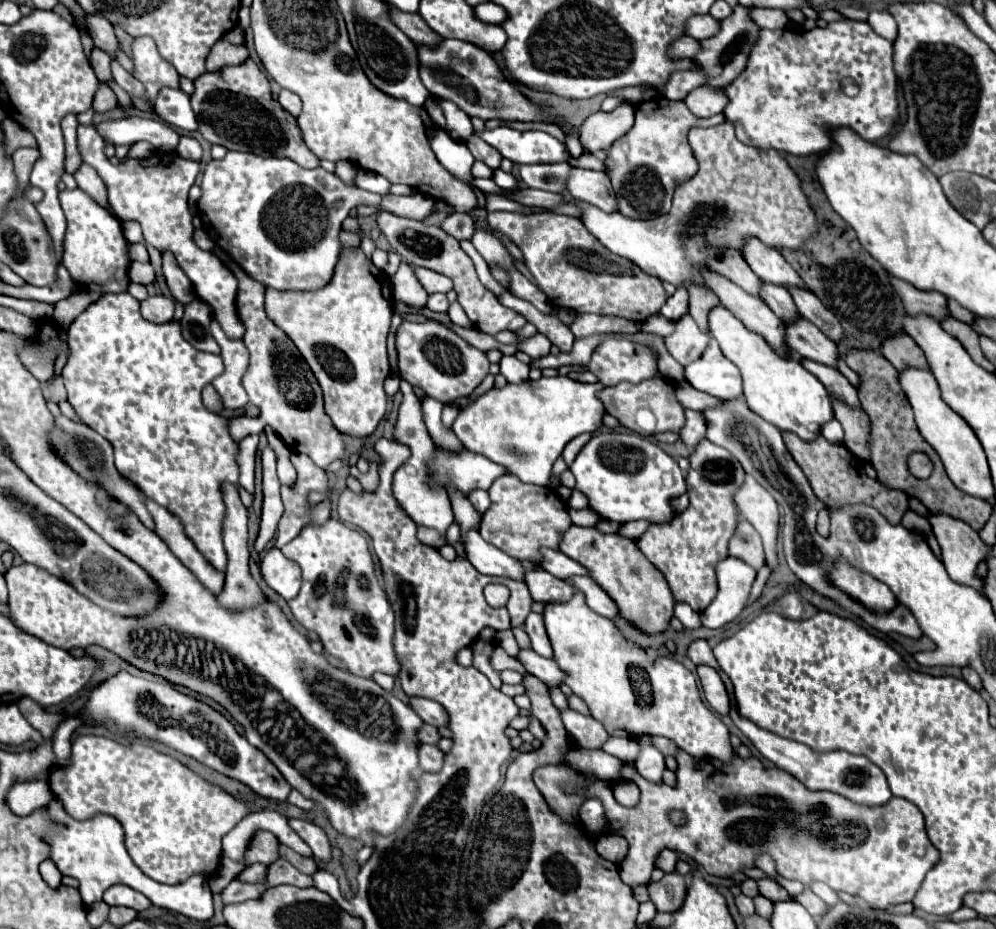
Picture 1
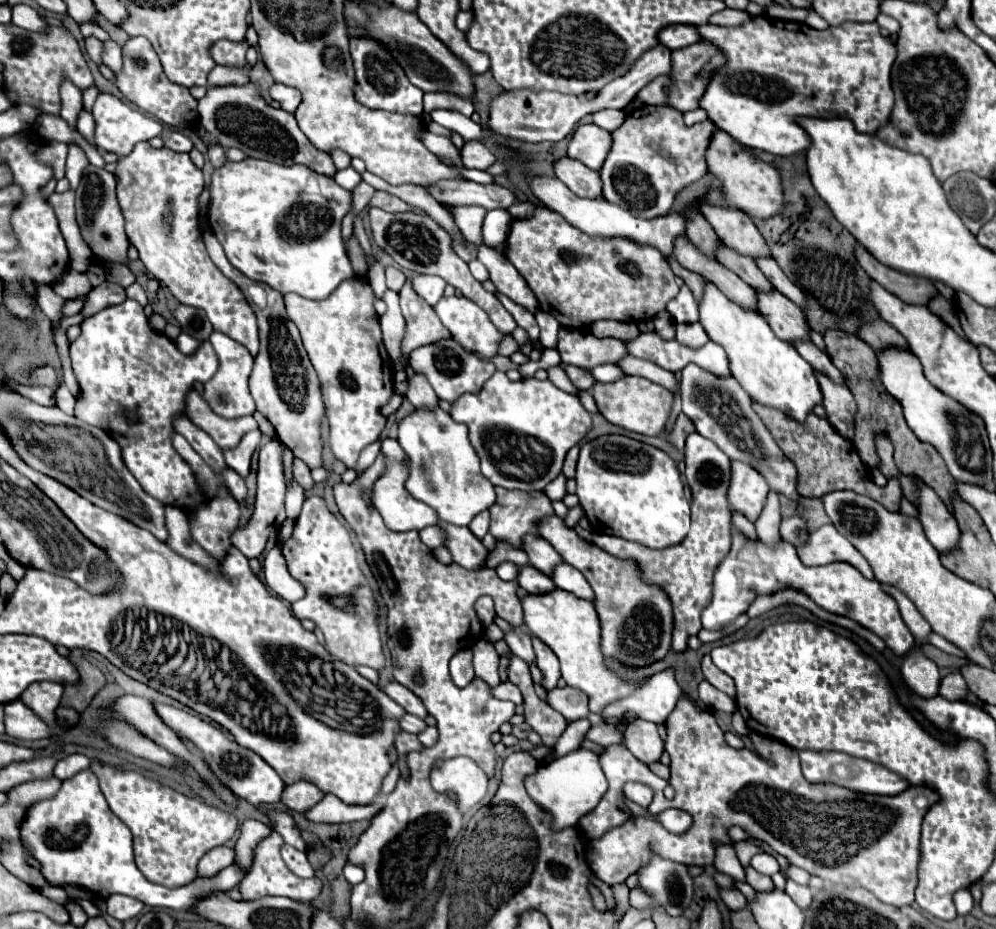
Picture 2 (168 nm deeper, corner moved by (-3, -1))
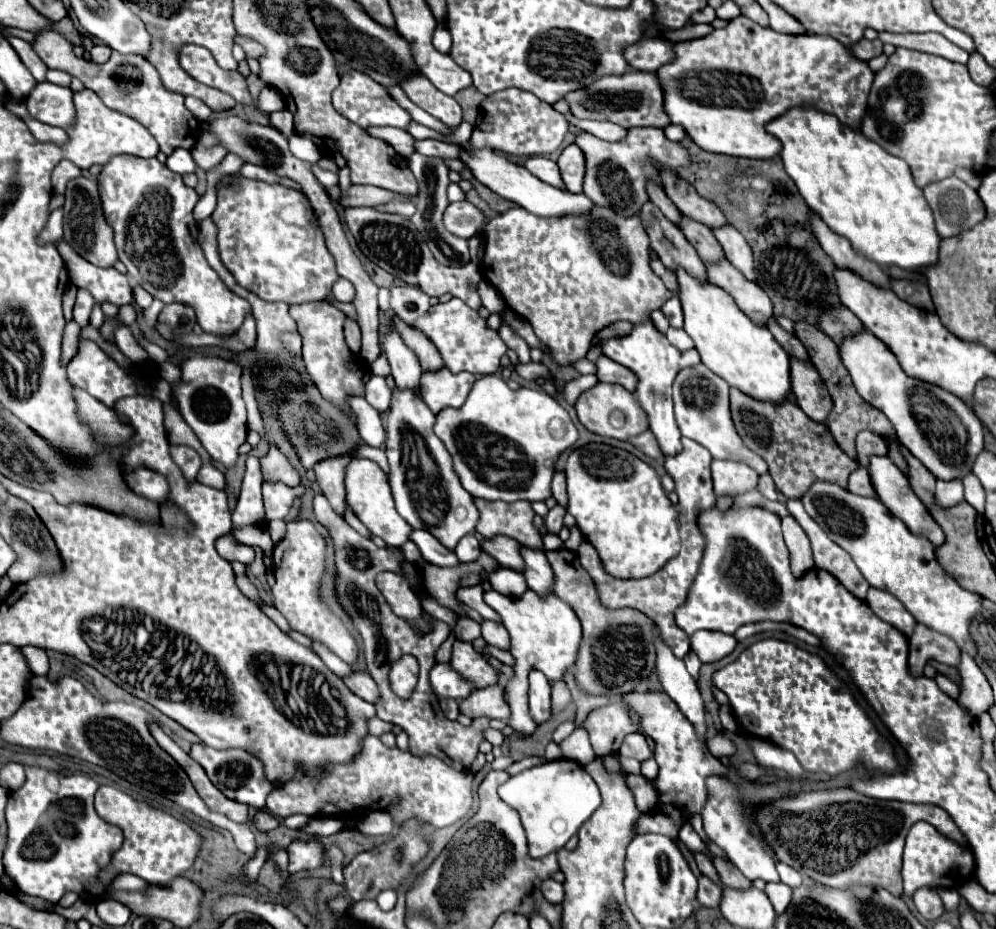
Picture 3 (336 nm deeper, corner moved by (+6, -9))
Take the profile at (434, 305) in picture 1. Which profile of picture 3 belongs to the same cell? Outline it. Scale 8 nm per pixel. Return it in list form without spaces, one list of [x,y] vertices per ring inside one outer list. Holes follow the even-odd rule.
[[[461,299],[433,305],[423,317],[413,323],[413,327],[429,337],[429,341],[433,341],[451,373],[467,371],[473,375],[491,375],[499,369],[499,359],[507,353],[507,347],[501,341],[499,333],[491,331],[485,319],[475,309],[467,307]]]

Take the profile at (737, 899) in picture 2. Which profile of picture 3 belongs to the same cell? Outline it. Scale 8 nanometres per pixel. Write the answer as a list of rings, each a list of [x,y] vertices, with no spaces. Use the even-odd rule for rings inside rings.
[[[705,875],[699,877],[699,889],[697,889],[697,901],[705,907],[719,907],[721,887],[717,883],[711,883]]]

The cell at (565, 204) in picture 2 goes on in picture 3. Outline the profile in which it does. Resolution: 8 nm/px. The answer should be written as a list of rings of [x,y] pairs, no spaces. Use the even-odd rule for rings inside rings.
[[[459,149],[459,159],[463,165],[473,173],[473,177],[489,187],[493,193],[501,195],[503,199],[509,199],[521,207],[525,207],[529,213],[539,217],[563,217],[563,215],[581,215],[587,213],[587,209],[593,207],[593,201],[585,197],[583,193],[575,195],[557,187],[551,187],[547,183],[541,183],[535,175],[531,175],[523,165],[515,165],[509,159],[505,159],[501,153],[495,153],[491,149]]]

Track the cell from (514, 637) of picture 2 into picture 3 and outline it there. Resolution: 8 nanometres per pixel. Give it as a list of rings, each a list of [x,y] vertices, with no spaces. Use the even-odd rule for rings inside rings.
[[[481,621],[481,637],[491,643],[491,645],[497,645],[501,649],[509,649],[509,633],[503,629],[501,623],[497,621]]]

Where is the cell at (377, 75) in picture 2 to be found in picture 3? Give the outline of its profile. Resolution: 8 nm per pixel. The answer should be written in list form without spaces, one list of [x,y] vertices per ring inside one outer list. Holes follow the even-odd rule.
[[[351,71],[347,75],[341,77],[341,85],[333,91],[333,107],[337,113],[341,113],[343,117],[347,117],[351,123],[367,129],[373,125],[389,125],[389,127],[399,127],[405,129],[411,121],[411,115],[407,111],[403,111],[383,89],[383,85],[375,83],[373,79],[369,79],[365,73],[359,71]]]

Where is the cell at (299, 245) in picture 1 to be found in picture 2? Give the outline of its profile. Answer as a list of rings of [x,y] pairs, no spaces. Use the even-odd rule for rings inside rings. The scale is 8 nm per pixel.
[[[246,157],[240,163],[226,161],[214,169],[210,181],[210,227],[224,247],[228,261],[246,277],[266,283],[280,293],[298,293],[306,299],[326,299],[354,271],[344,251],[340,233],[342,217],[350,211],[352,191],[342,189],[332,177],[314,173],[306,165],[278,165],[264,159]]]

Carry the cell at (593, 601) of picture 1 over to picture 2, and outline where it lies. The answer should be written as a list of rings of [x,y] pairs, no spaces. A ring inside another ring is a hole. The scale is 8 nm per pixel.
[[[562,563],[554,569],[552,581],[556,583],[556,587],[560,587],[568,593],[574,593],[576,597],[582,597],[582,599],[588,599],[588,601],[594,599],[594,591],[590,589],[590,583],[582,577],[582,573],[578,569],[574,569],[568,563]]]

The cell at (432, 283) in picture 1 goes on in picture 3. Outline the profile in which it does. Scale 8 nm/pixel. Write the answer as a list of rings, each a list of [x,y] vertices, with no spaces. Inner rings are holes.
[[[403,285],[391,289],[391,307],[389,311],[397,315],[401,321],[407,321],[409,325],[421,317],[431,307],[429,295],[425,295],[419,287]]]

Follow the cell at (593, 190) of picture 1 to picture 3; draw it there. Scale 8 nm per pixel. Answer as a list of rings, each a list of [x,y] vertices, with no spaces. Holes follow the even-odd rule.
[[[541,155],[529,157],[529,159],[525,161],[525,169],[531,171],[531,173],[533,173],[535,177],[539,177],[541,181],[553,185],[553,187],[565,189],[565,185],[563,185],[563,181],[561,181],[561,175],[559,175],[559,169],[557,169],[557,163],[555,163],[555,161],[551,161],[551,159],[547,159],[547,157],[541,157]]]

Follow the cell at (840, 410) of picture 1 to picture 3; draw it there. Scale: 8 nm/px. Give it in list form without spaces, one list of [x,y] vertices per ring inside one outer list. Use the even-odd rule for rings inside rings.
[[[791,359],[791,385],[795,403],[813,421],[825,421],[831,411],[831,397],[821,383],[819,373],[809,361]]]

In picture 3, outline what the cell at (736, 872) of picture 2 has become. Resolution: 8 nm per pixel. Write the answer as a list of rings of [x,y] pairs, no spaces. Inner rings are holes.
[[[685,823],[685,825],[679,829],[679,839],[681,839],[691,851],[703,851],[703,853],[707,853],[707,855],[711,857],[711,853],[709,853],[707,847],[705,847],[705,841],[693,831],[693,827],[691,827],[689,823]]]

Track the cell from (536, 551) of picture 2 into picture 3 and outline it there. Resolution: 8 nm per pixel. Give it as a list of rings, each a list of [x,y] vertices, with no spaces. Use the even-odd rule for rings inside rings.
[[[497,535],[489,541],[483,541],[481,549],[503,567],[509,567],[515,571],[523,569],[523,561],[521,561],[521,553],[519,553],[521,545],[517,541],[511,541],[511,537]]]

